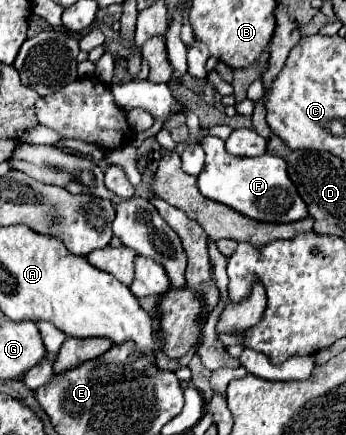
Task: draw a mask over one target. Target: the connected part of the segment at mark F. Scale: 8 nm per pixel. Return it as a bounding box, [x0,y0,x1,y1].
[197,135,309,223]

